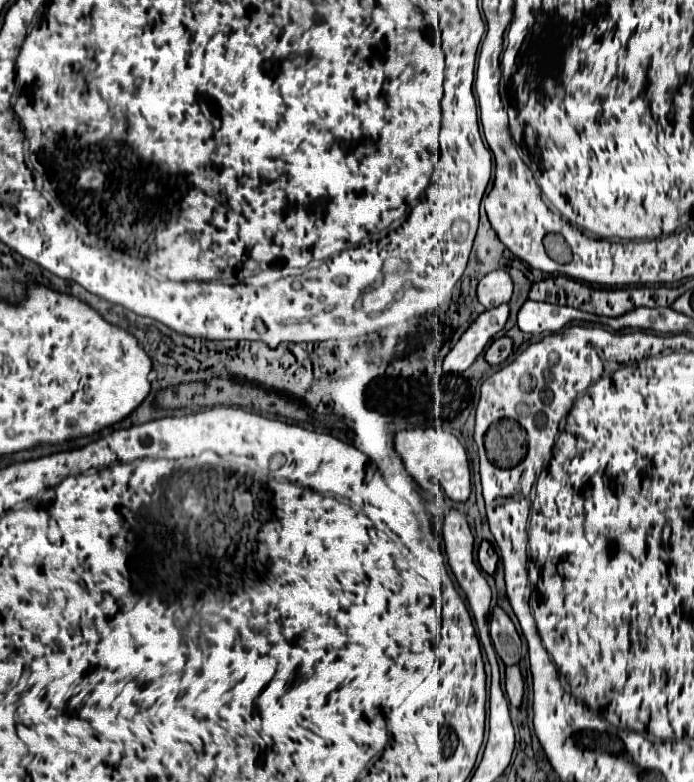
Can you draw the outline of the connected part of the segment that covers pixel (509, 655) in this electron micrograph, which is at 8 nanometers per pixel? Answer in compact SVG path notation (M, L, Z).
M499 606L495 608L495 612L491 616L491 638L493 638L497 654L501 656L501 660L507 666L519 664L519 660L523 656L521 636L517 634L511 618Z

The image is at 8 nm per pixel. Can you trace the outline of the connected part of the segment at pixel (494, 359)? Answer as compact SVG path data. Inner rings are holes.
M501 336L497 338L485 352L485 360L491 364L491 366L497 366L501 362L505 362L513 352L513 340L509 336Z

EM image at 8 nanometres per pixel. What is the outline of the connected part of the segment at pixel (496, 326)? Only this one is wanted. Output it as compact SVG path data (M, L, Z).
M509 304L485 310L461 336L455 348L447 354L443 362L445 372L465 372L475 362L475 358L483 354L489 340L503 330L507 318L509 318Z

